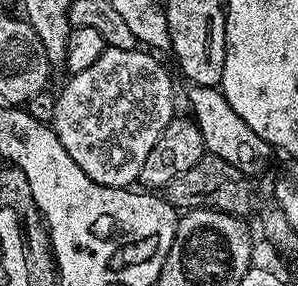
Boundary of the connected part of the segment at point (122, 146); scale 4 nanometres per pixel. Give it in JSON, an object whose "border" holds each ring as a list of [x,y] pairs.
{"border":[[[105,47],[91,67],[71,74],[64,90],[56,93],[52,129],[62,147],[66,147],[66,155],[70,155],[70,159],[74,159],[74,163],[78,163],[78,167],[82,167],[82,171],[86,171],[94,183],[115,189],[131,186],[140,176],[146,155],[150,155],[154,143],[158,143],[158,135],[162,135],[162,131],[166,131],[168,124],[174,120],[174,99],[171,98],[171,81],[174,77],[164,70],[159,60],[163,61],[148,51]]]}

